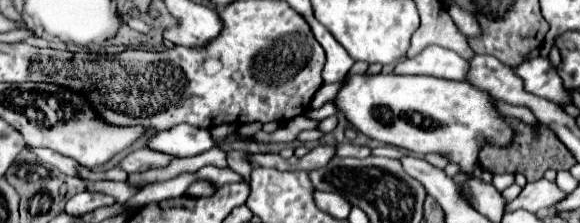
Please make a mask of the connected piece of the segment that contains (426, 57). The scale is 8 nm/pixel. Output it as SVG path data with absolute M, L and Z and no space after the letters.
M430 45L414 59L402 59L394 67L396 75L432 75L462 81L468 75L468 61L444 47Z

